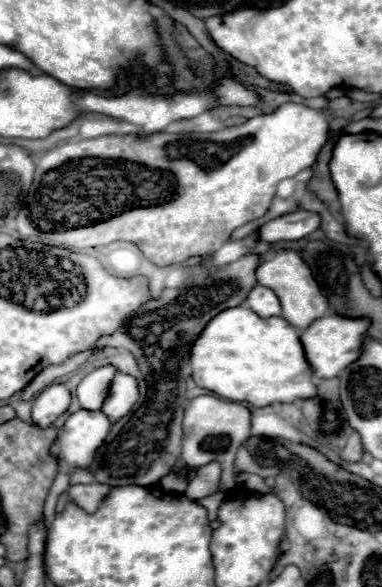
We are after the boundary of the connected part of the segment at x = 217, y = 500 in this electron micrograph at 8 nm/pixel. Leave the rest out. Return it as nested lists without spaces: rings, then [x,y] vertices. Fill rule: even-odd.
[[[215,492],[215,494],[211,494],[211,496],[207,498],[207,504],[203,504],[203,506],[207,508],[207,512],[209,512],[209,518],[211,518],[211,520],[215,520],[215,518],[217,518],[217,510],[219,510],[221,502],[223,502],[227,496],[229,496],[227,492]]]

